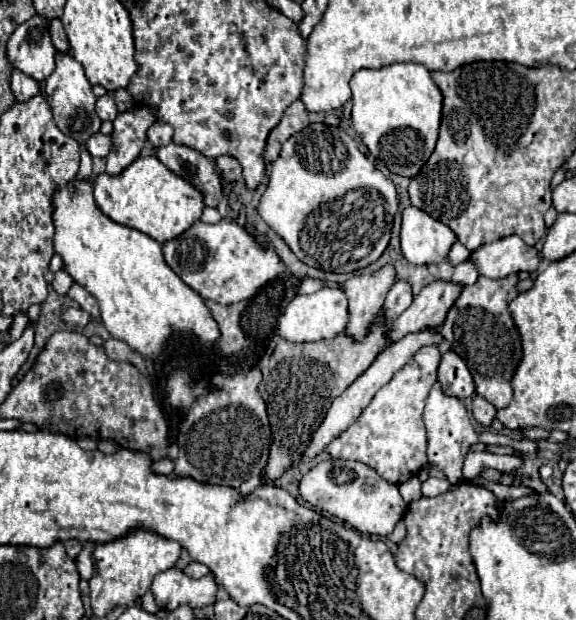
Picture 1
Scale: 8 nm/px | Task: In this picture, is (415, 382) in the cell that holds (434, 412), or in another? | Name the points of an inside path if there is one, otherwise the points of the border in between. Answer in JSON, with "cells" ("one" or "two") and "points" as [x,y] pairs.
{"cells":"two","points":[[428,463],[427,430],[423,421],[423,411],[426,405],[426,400],[430,395],[430,390],[432,390],[434,384],[436,384],[437,381]]}

